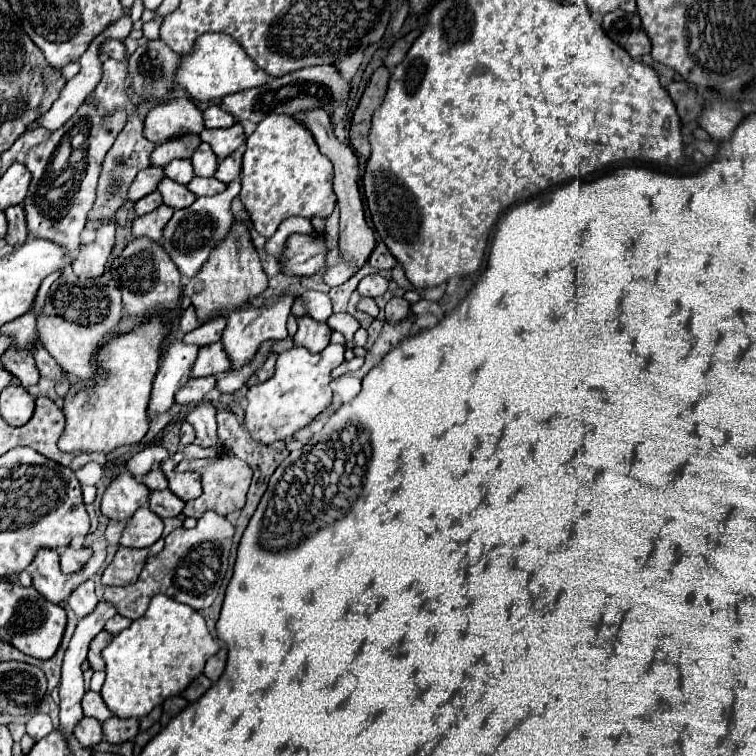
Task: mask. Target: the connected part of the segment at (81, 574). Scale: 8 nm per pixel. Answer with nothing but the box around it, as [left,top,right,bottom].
[31,548,105,604]

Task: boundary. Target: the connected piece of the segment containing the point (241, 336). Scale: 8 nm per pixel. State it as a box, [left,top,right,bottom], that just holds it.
[221,296,293,368]

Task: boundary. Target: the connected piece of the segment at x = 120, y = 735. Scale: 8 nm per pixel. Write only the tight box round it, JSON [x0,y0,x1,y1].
[103,716,139,744]

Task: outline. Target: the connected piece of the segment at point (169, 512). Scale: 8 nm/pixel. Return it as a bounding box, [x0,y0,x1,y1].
[149,490,185,518]

